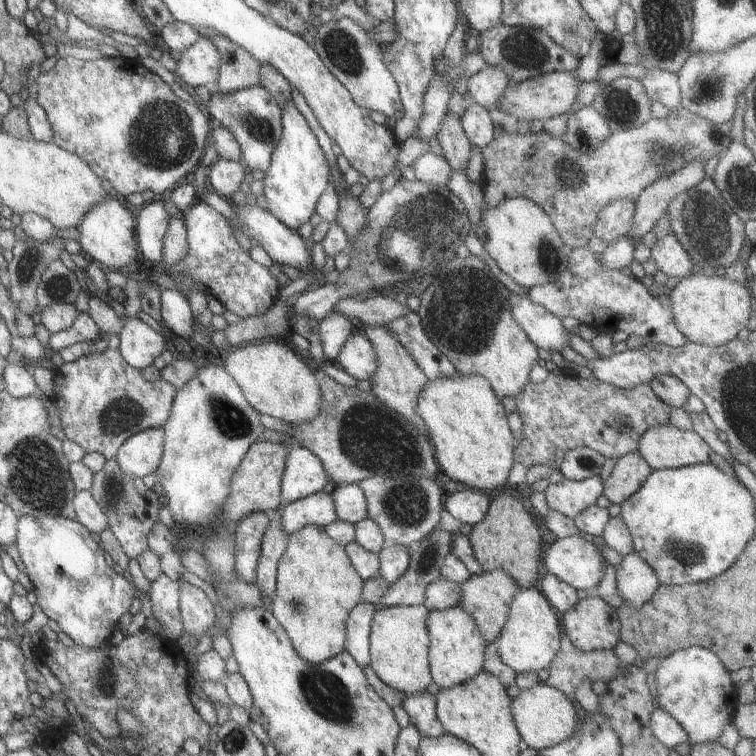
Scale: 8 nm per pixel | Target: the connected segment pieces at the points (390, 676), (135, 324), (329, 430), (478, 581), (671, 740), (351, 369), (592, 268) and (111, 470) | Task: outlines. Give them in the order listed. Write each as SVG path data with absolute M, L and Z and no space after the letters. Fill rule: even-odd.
M421 604L378 608L372 615L368 636L368 666L383 684L406 696L425 691L431 683L427 616L428 611Z
M137 317L124 320L118 335L121 359L139 371L152 365L153 360L167 348L164 338Z
M319 369L314 371L313 378L319 386L320 400L317 416L307 420L307 422L289 422L291 433L264 429L259 434L259 440L279 444L285 448L287 445L283 443L284 436L296 440L299 446L309 450L318 462L321 462L321 466L327 474L327 480L333 482L336 487L357 483L366 477L375 476L375 474L379 474L382 478L413 474L413 476L427 476L427 478L435 480L435 474L439 473L439 468L433 460L430 442L425 440L425 436L411 422L407 422L405 418L401 418L393 410L385 408L381 402L377 402L377 398L373 398L373 394L358 390L355 387L341 386ZM409 428L411 428L411 464L409 464Z
M494 569L479 572L479 574L471 574L465 582L459 584L461 600L455 604L455 607L461 608L465 614L469 614L469 618L475 622L482 640L487 644L492 642L493 638L499 634L499 630L501 630L501 626L507 618L509 602L519 590L520 588L515 584L515 580L505 574L503 570Z
M655 708L649 716L649 732L651 736L661 742L665 748L671 749L679 744L687 743L685 730L675 722L665 710Z
M357 330L347 336L347 340L343 342L334 361L337 368L345 371L357 381L366 380L377 368L375 352L371 344Z
M585 247L570 250L566 270L556 282L533 286L526 296L560 320L575 318L593 330L608 333L621 330L626 335L640 336L646 342L679 347L687 340L675 328L667 297L651 296L648 288L635 277L623 276L619 270L605 270L597 264L597 253Z
M114 458L106 460L103 467L92 475L88 492L105 514L107 529L117 540L122 552L128 558L136 559L147 549L147 534L158 520L158 496L143 485L141 478L123 474L117 468Z

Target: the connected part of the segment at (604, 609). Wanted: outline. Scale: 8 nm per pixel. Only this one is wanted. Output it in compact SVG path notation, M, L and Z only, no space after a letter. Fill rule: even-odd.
M596 594L588 597L558 615L561 634L579 652L613 649L619 641L619 622L615 609Z

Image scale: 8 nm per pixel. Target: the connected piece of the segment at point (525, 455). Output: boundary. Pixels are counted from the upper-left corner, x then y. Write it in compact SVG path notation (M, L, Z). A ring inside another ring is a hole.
M569 370L558 376L548 374L543 382L528 382L521 388L519 394L515 394L515 412L521 420L521 438L514 446L513 463L518 463L525 468L533 465L546 464L558 469L559 464L574 447L586 447L603 458L619 459L625 454L637 450L641 434L653 426L669 423L669 413L673 408L659 400L651 390L647 382L641 382L630 388L617 388L613 384L606 384L597 378L583 379Z

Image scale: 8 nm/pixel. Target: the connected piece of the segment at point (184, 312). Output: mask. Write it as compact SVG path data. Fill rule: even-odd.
M160 288L161 321L175 336L189 338L195 331L194 316L186 298L177 290Z

